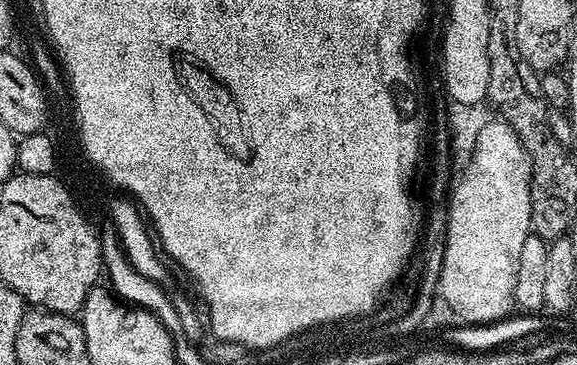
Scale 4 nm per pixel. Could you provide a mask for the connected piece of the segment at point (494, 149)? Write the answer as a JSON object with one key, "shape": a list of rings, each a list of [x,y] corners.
{"shape":[[[501,120],[490,122],[478,130],[474,138],[474,151],[470,154],[470,163],[462,174],[462,179],[457,179],[452,193],[448,198],[450,219],[448,220],[448,236],[444,248],[444,260],[442,261],[442,276],[440,279],[440,294],[452,306],[452,311],[458,320],[466,324],[492,323],[504,319],[515,309],[514,289],[516,288],[516,268],[520,264],[520,248],[524,248],[524,240],[532,233],[530,229],[530,157],[519,140],[516,132],[508,123]]]}

